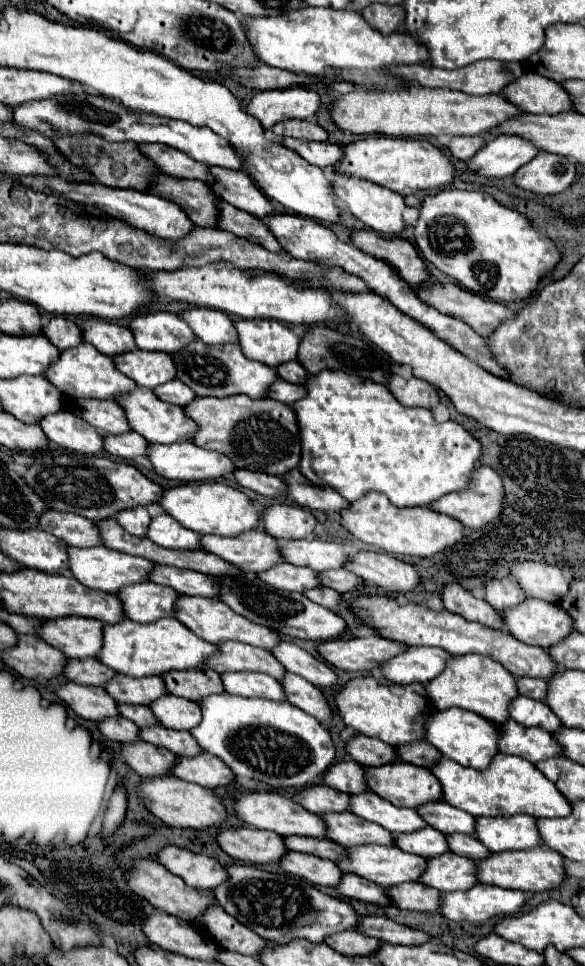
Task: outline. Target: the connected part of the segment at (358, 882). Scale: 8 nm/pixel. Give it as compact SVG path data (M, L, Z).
M345 874L337 888L345 898L357 898L357 900L373 902L373 904L383 904L383 906L391 904L383 886L373 884L371 880L365 880L359 874Z

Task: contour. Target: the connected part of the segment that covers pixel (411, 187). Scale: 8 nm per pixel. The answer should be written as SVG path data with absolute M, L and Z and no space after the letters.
M365 136L363 140L345 146L345 158L335 164L341 174L371 180L399 194L411 194L417 190L445 188L455 180L455 164L439 146L427 140L415 138L391 138L391 136Z

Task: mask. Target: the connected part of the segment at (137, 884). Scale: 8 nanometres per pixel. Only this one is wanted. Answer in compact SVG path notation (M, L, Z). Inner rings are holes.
M155 860L137 862L135 868L127 876L127 884L135 894L147 898L155 908L159 908L159 910L163 910L167 914L173 914L173 916L177 916L177 918L181 918L185 922L195 922L199 916L205 914L205 910L209 906L213 906L217 902L213 892L201 892L197 888L187 886L179 876L171 874L167 868L163 868L163 864L159 864Z

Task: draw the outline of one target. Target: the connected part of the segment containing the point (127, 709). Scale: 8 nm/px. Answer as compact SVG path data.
M119 704L121 708L121 716L129 718L131 722L135 722L139 728L147 728L147 726L157 726L157 718L151 712L151 708L145 706L131 706L131 704Z

